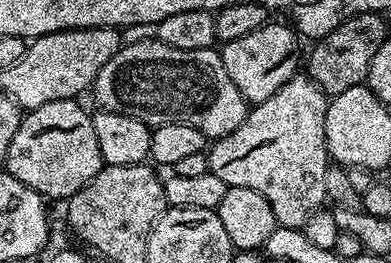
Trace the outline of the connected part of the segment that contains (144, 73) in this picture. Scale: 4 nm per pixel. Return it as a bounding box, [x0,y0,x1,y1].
[91,39,250,139]

